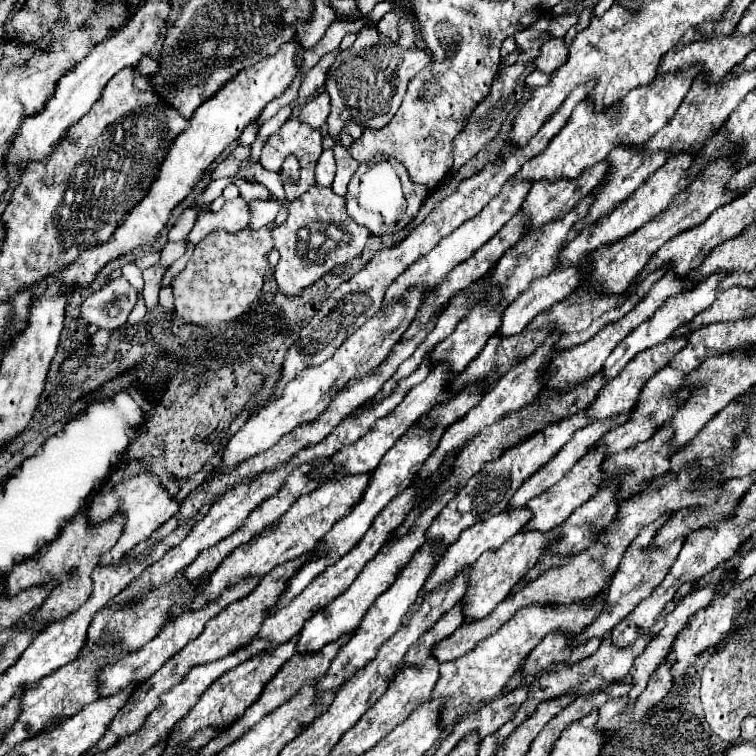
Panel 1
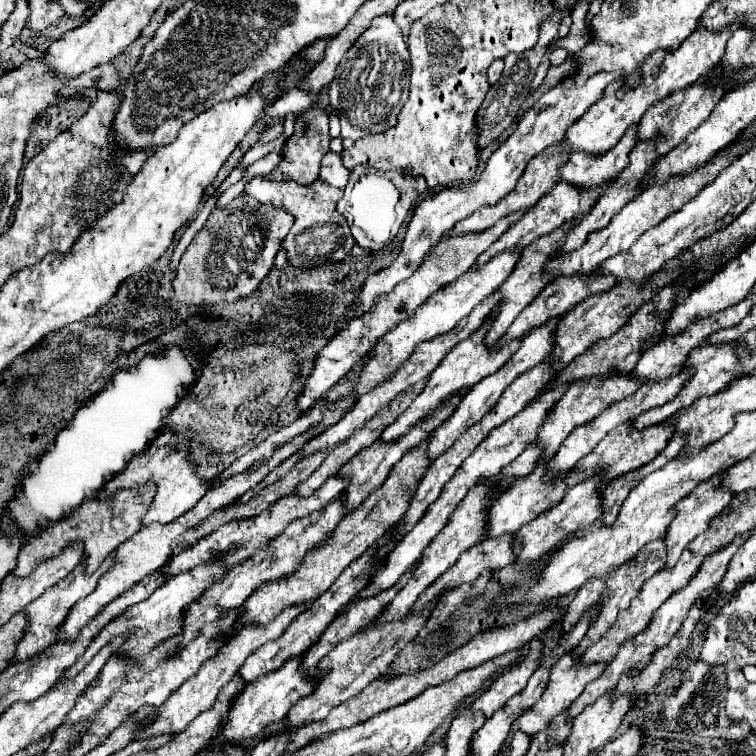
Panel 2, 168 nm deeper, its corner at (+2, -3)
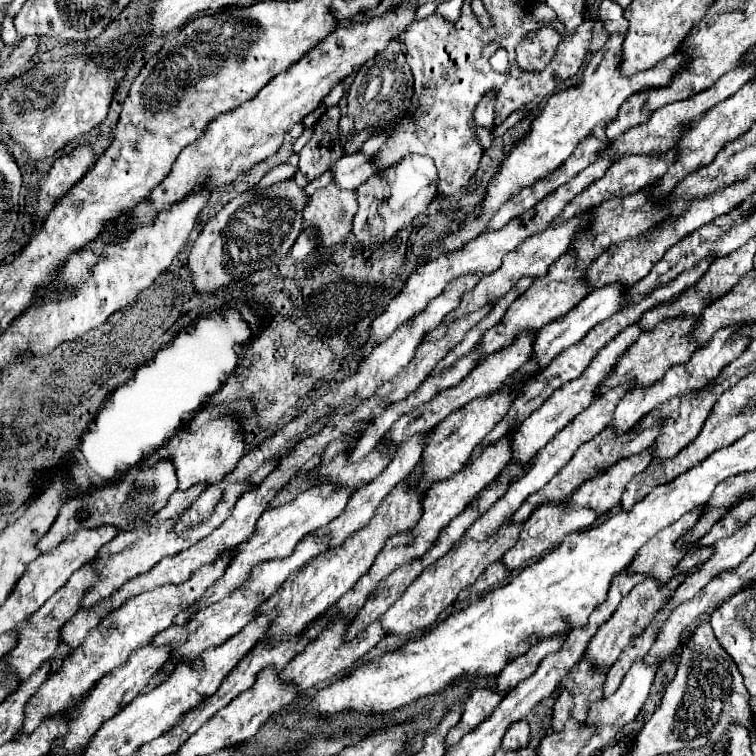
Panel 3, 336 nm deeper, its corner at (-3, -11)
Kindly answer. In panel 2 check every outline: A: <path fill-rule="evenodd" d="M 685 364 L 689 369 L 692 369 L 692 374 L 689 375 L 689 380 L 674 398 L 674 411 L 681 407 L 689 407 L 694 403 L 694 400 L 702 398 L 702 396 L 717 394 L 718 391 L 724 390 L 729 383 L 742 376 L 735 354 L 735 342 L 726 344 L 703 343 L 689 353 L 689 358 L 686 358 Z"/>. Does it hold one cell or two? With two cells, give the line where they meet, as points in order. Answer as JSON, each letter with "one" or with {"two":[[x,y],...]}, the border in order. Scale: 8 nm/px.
{"A":"one"}

